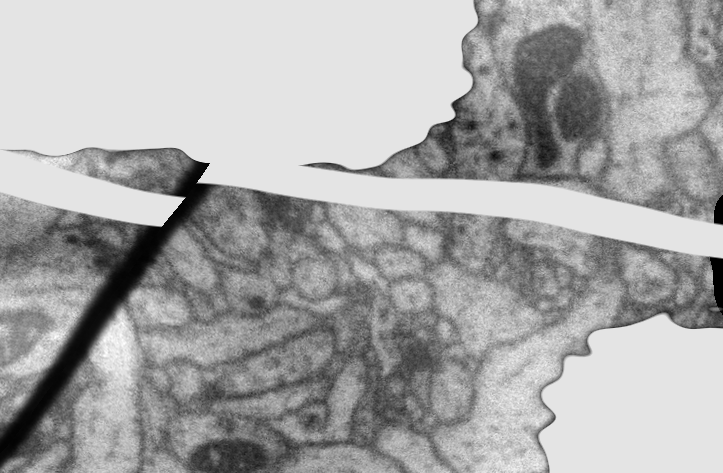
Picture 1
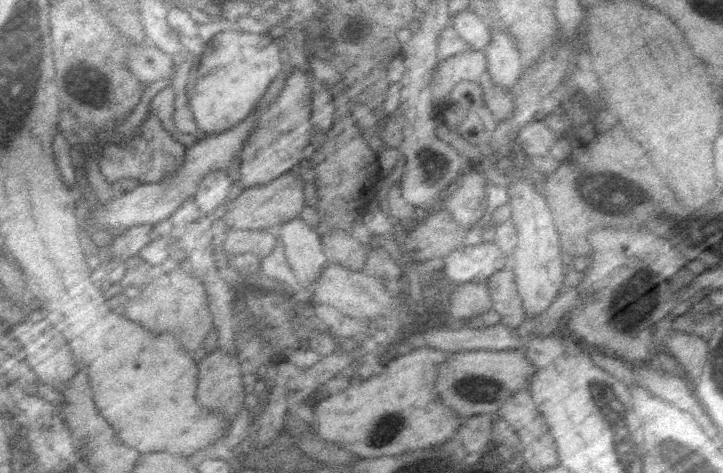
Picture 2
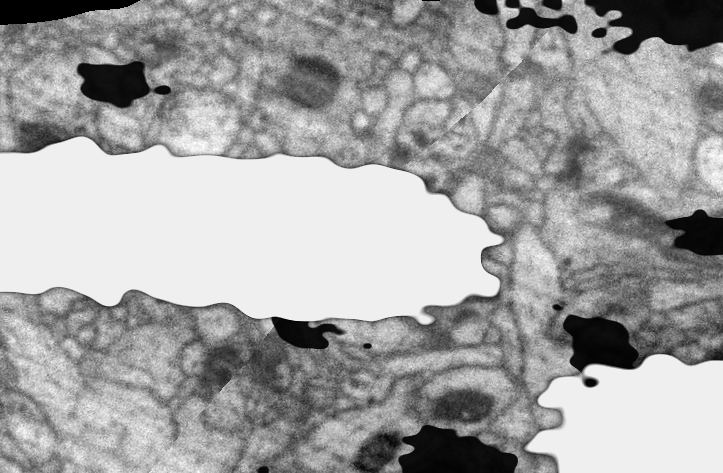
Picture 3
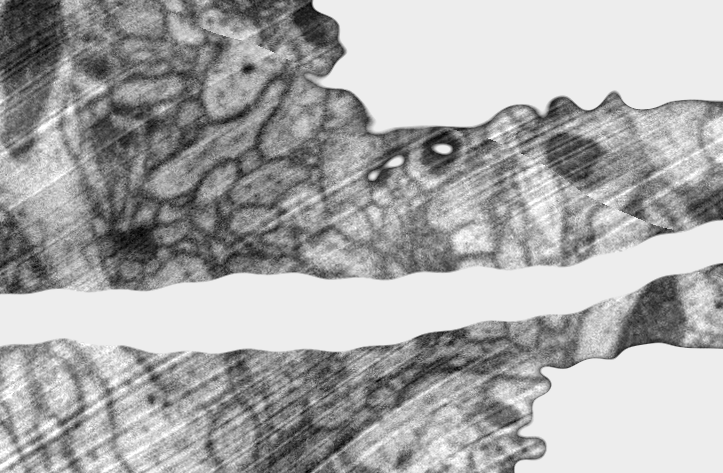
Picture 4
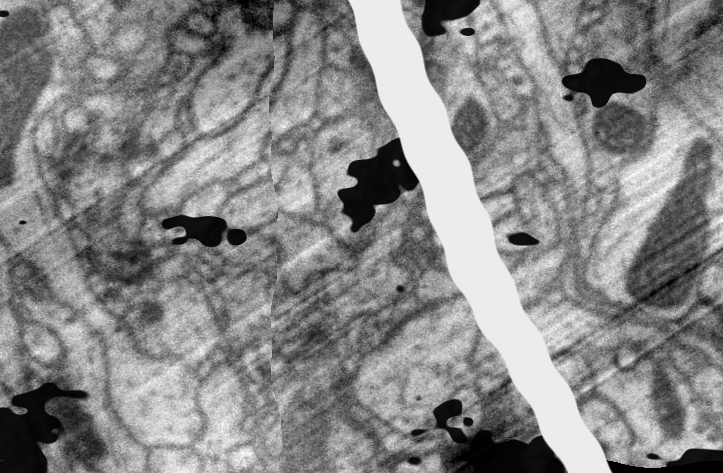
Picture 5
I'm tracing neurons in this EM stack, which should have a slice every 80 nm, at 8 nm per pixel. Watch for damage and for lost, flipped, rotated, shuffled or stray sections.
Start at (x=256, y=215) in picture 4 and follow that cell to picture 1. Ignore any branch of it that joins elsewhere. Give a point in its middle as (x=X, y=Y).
(x=396, y=262)

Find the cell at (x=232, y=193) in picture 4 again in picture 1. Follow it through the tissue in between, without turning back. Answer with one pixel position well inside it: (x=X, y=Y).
(x=361, y=221)

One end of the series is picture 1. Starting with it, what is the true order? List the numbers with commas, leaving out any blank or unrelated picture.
1, 3, 2, 4, 5

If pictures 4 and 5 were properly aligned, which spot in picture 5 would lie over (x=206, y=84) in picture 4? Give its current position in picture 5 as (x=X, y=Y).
(x=200, y=90)

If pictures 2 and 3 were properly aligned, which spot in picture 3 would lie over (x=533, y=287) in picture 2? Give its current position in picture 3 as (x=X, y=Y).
(x=527, y=304)

